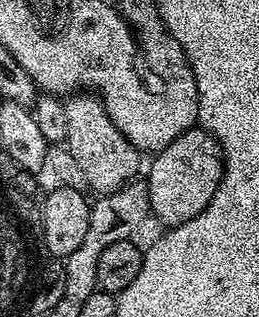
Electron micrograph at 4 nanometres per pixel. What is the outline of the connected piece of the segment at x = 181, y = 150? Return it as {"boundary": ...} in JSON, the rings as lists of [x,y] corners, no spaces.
{"boundary":[[[195,128],[176,136],[168,148],[153,155],[150,175],[144,178],[150,197],[150,214],[163,222],[163,227],[179,226],[192,216],[200,216],[204,208],[216,196],[216,188],[222,179],[222,150],[218,141],[201,128]]]}

